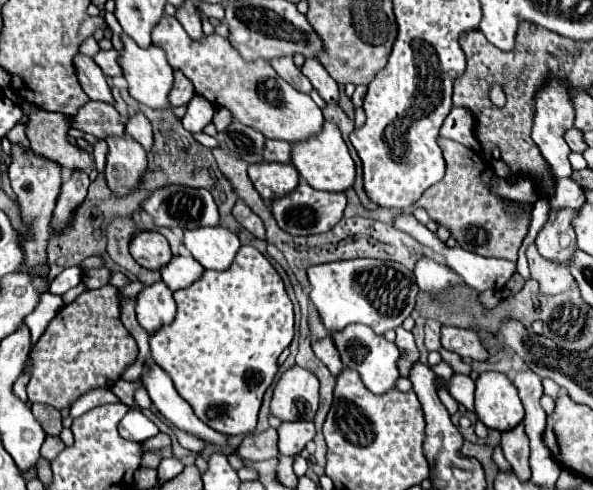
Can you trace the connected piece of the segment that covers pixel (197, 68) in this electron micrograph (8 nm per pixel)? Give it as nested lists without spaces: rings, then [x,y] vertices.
[[[162,16],[152,28],[152,42],[162,46],[172,70],[180,70],[194,86],[194,94],[206,98],[218,108],[226,108],[232,114],[232,122],[256,128],[266,138],[278,138],[286,142],[298,142],[320,132],[324,116],[308,94],[298,92],[286,84],[268,60],[244,60],[218,34],[192,40],[182,24],[174,16]]]

